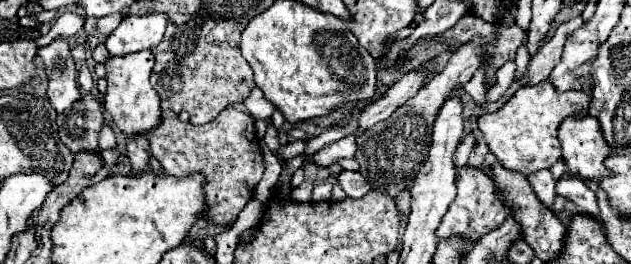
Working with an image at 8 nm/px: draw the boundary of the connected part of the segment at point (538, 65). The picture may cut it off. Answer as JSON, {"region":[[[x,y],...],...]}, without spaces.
{"region":[[[577,16],[577,18],[569,20],[569,22],[563,22],[563,24],[555,30],[553,38],[543,44],[543,48],[531,58],[531,62],[529,62],[529,66],[527,66],[527,84],[529,84],[529,86],[539,84],[539,82],[543,82],[543,80],[549,78],[553,66],[555,66],[555,64],[559,62],[559,58],[561,58],[561,50],[563,50],[563,44],[565,44],[567,36],[569,36],[571,32],[575,32],[577,28],[581,28],[581,26],[583,26],[583,20],[581,20],[581,16]]]}

